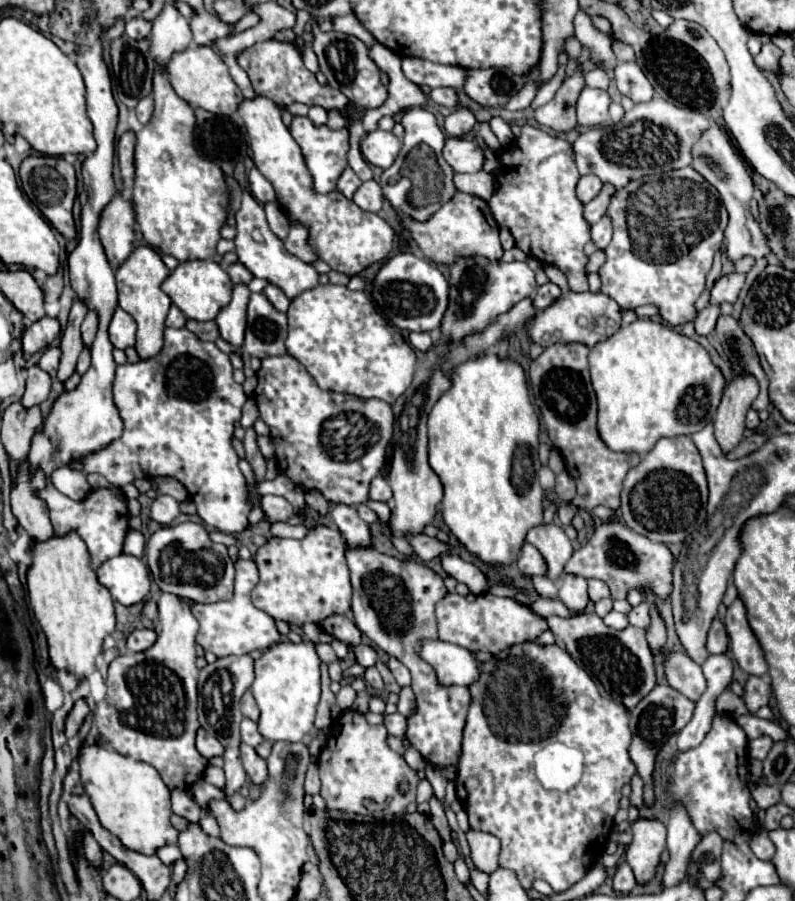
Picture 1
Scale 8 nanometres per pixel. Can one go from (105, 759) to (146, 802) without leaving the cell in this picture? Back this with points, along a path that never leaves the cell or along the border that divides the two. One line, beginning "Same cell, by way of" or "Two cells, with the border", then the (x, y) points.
Same cell, by way of (128, 780)

